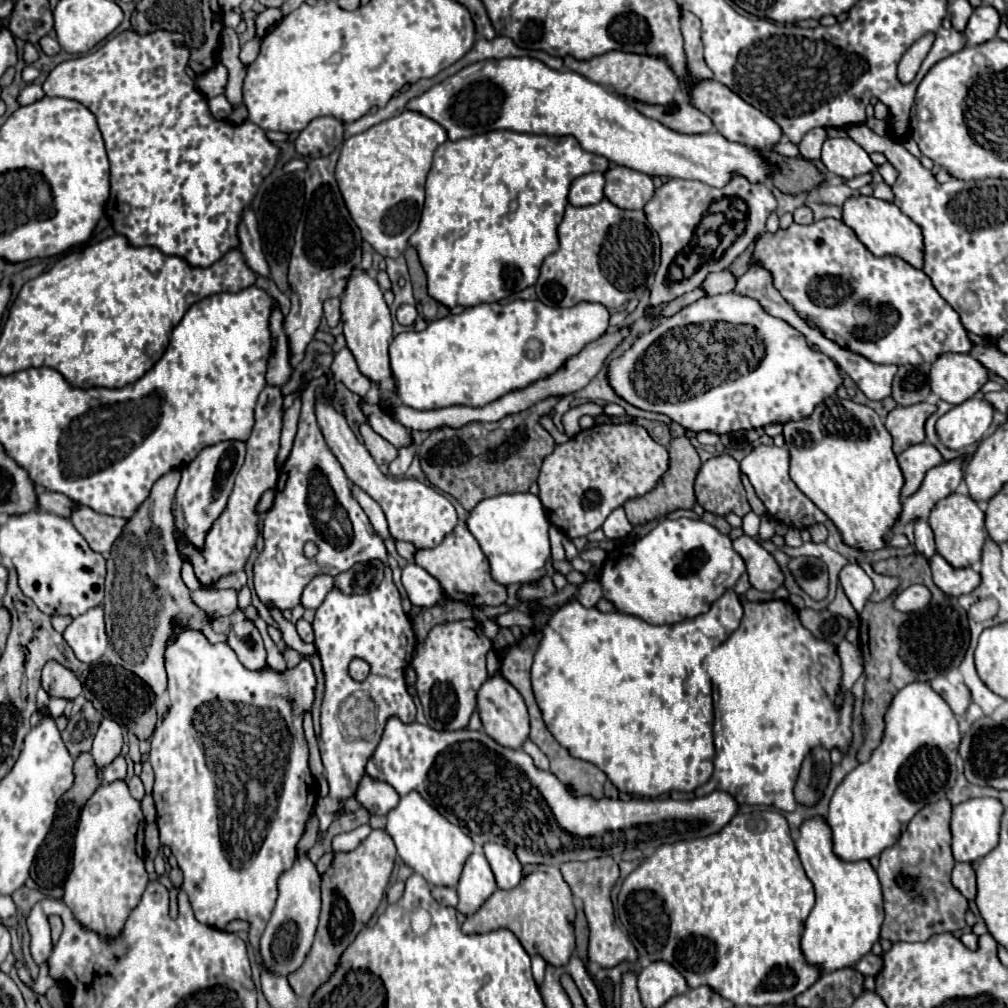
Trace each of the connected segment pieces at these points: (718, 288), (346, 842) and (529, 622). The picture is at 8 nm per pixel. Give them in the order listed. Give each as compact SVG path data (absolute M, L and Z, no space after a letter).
M723 270L723 272L711 272L705 282L701 284L705 296L715 296L715 294L725 294L735 288L735 278Z
M365 824L365 826L359 826L355 828L353 832L347 832L347 834L339 834L333 838L333 850L337 852L351 852L359 846L361 840L367 838L367 834L371 832L371 826Z
M509 610L505 614L499 614L495 618L495 622L501 626L501 628L513 628L513 626L527 626L531 628L533 626L533 618L531 614L525 614L521 610Z

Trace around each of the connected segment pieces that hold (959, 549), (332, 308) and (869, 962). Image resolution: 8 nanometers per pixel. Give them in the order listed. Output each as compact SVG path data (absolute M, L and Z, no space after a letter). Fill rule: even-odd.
M951 494L939 500L939 504L935 504L935 508L931 510L929 524L935 534L937 554L941 554L953 568L967 568L981 560L981 550L987 532L985 532L985 514L975 500L961 494Z
M331 298L331 300L327 300L327 304L325 304L325 318L327 318L327 324L329 324L331 328L335 328L335 326L339 324L339 320L341 320L339 298Z
M865 954L855 966L853 966L857 972L861 972L863 976L875 976L879 970L881 970L881 956L875 956L875 954Z

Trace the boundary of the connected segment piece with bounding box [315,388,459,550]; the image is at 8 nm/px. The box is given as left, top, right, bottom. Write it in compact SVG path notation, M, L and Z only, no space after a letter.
M317 388L317 394L315 394L315 418L317 418L319 430L329 446L329 450L335 454L335 458L343 466L347 478L381 504L385 516L387 516L387 522L389 522L391 536L395 540L411 542L417 550L433 548L435 544L439 544L439 540L443 540L443 536L447 536L457 526L459 520L457 520L455 508L435 488L425 486L413 478L387 478L379 470L373 456L367 452L367 448L355 438L355 434L347 426L345 416L335 410L335 406L325 398L321 388Z

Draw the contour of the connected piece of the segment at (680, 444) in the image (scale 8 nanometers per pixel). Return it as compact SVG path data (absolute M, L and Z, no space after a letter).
M687 436L673 438L671 444L669 444L669 470L661 476L661 480L657 482L657 486L653 490L649 490L647 494L637 496L637 498L631 498L631 500L627 500L623 504L623 510L627 512L629 522L631 524L645 524L645 522L655 520L655 518L661 518L667 512L677 510L677 508L691 510L693 504L695 504L693 482L695 482L695 476L697 476L699 468L701 468L701 460L697 456L697 450L689 442L689 438Z

